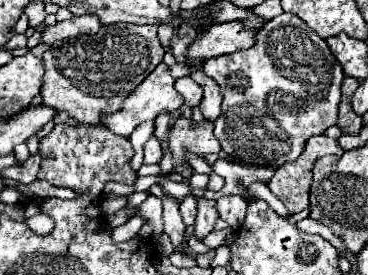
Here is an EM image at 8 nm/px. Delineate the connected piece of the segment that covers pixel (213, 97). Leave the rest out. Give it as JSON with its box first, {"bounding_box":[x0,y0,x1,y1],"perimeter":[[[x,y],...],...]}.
{"bounding_box":[190,66,222,122],"perimeter":[[[200,66],[190,70],[190,78],[192,78],[196,84],[200,84],[202,90],[204,90],[204,98],[202,98],[202,102],[200,102],[200,106],[198,106],[200,112],[202,112],[202,116],[204,116],[206,120],[212,120],[212,122],[214,122],[214,120],[220,116],[220,104],[222,104],[220,88],[216,86],[214,80],[210,80],[210,78],[202,72]]]}

